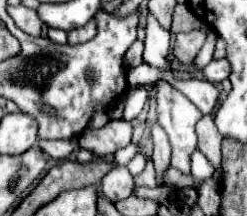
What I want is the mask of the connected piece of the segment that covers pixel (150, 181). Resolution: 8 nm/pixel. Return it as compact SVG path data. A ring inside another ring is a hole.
M147 159L147 165L145 165L143 173L139 173L135 177L135 183L137 185L145 185L145 187L157 187L159 185L159 181L155 177L155 167L153 167L153 161L151 159Z

